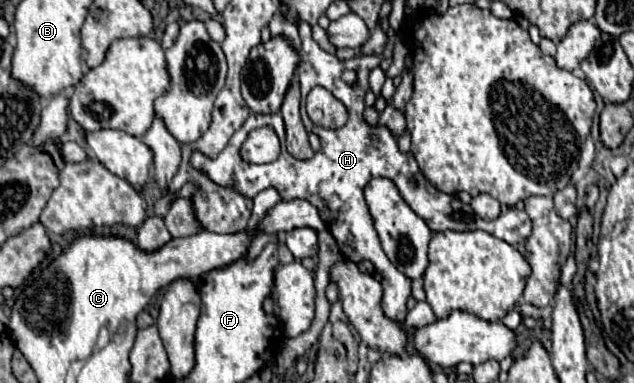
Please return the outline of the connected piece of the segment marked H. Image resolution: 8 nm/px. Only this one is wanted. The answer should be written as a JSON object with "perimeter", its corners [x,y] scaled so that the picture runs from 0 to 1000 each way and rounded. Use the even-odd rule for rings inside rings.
{"perimeter":[[[472,57],[472,94],[475,94],[475,115],[478,125],[473,131],[472,162],[472,219],[475,243],[473,300],[478,308],[478,324],[487,345],[500,350],[506,366],[506,397],[500,397],[491,418],[465,418],[450,386],[450,347],[443,319],[442,295],[432,298],[402,298],[396,292],[393,308],[386,313],[386,324],[364,355],[361,376],[355,381],[355,392],[342,407],[342,413],[330,413],[314,392],[304,392],[301,402],[301,433],[326,449],[326,460],[345,480],[345,486],[358,486],[368,491],[371,501],[390,512],[390,517],[402,517],[412,496],[418,491],[434,491],[446,522],[465,522],[465,517],[478,517],[487,522],[494,538],[500,538],[509,580],[516,585],[519,606],[528,616],[538,663],[547,679],[557,684],[569,684],[569,679],[585,679],[595,715],[601,715],[601,736],[604,736],[604,820],[623,841],[636,841],[642,825],[642,778],[648,768],[648,731],[629,710],[614,674],[607,668],[596,611],[588,595],[588,574],[582,559],[582,543],[576,533],[573,517],[573,491],[576,480],[591,465],[591,460],[607,460],[617,465],[623,475],[623,486],[629,491],[632,512],[639,517],[639,527],[655,543],[655,554],[674,580],[674,590],[683,606],[699,606],[699,601],[765,601],[797,632],[803,632],[806,642],[815,642],[822,632],[828,632],[838,611],[838,574],[825,548],[815,543],[803,543],[797,559],[790,559],[787,569],[768,580],[762,569],[756,569],[740,533],[730,533],[727,522],[721,522],[718,512],[708,512],[702,501],[692,501],[686,486],[680,486],[661,449],[658,423],[651,413],[651,402],[636,402],[626,386],[626,366],[620,360],[620,350],[604,334],[604,329],[579,329],[573,313],[573,251],[582,235],[582,188],[588,178],[598,172],[598,146],[569,146],[569,151],[554,151],[547,162],[535,162],[532,146],[506,131],[500,120],[500,110],[491,99],[491,68],[484,57]],[[544,178],[554,178],[563,188],[563,214],[560,219],[547,219],[538,204],[538,188]],[[494,225],[509,225],[516,230],[535,266],[544,266],[544,282],[550,292],[550,313],[544,319],[544,329],[522,339],[522,334],[509,334],[491,319],[491,308],[484,303],[481,287],[481,256],[484,245],[494,235]],[[409,329],[431,329],[440,350],[443,399],[440,418],[427,423],[427,428],[390,428],[377,413],[377,386],[383,376],[383,366],[390,360],[393,339],[402,339]]]}

